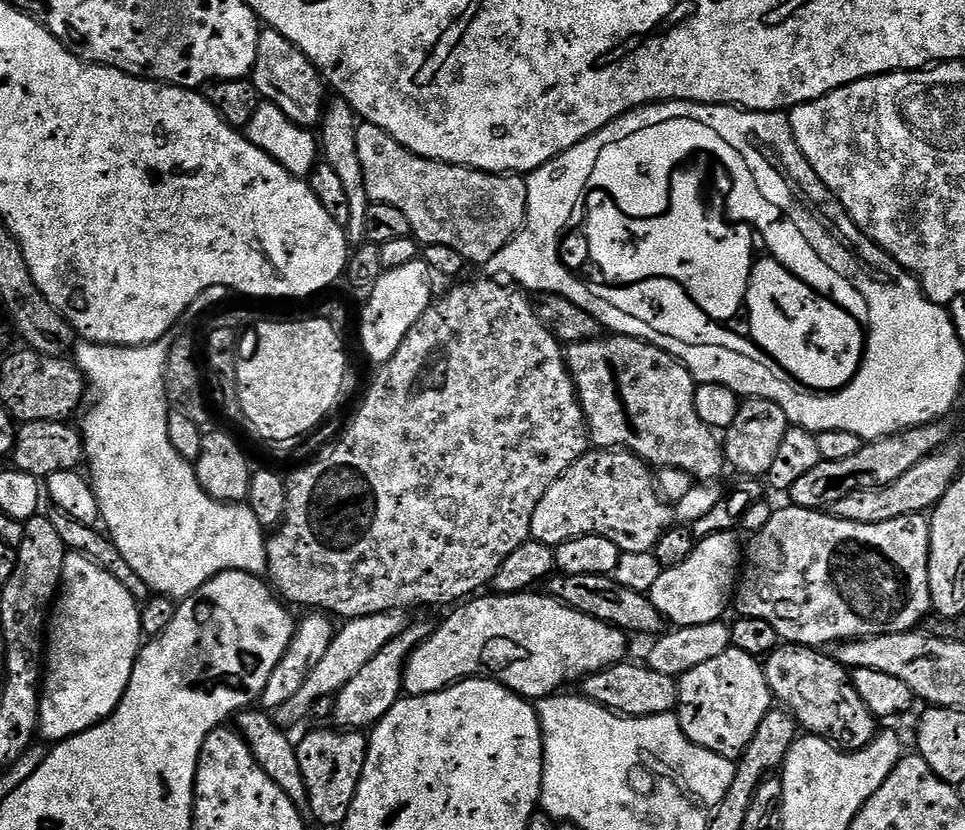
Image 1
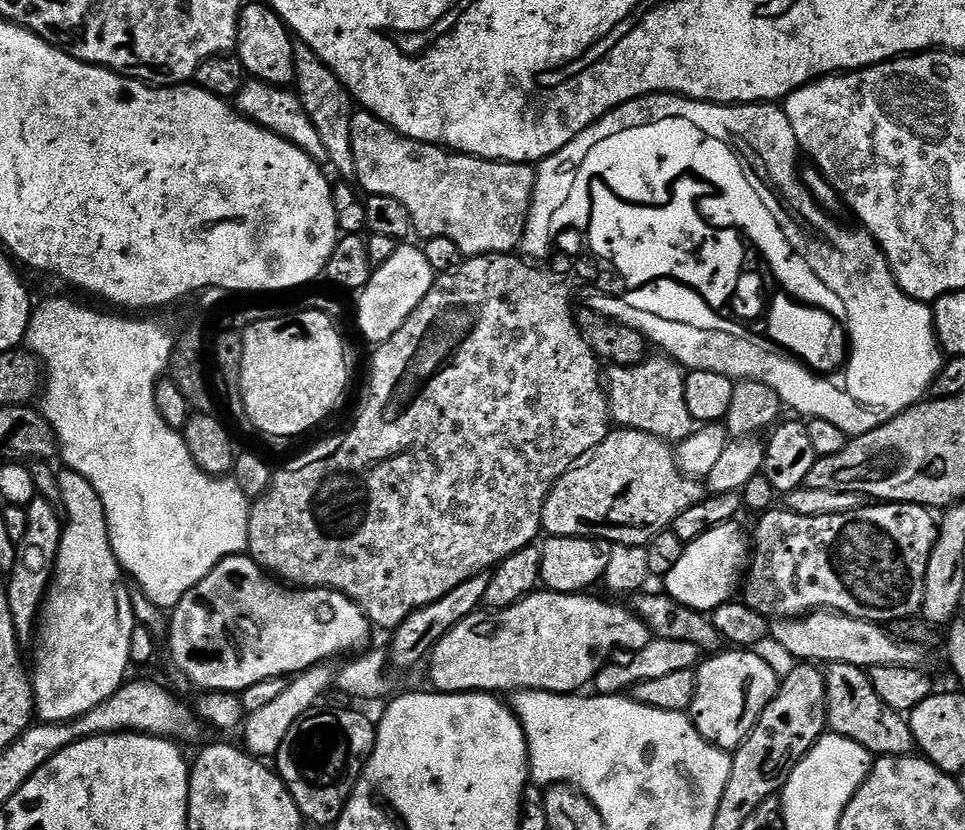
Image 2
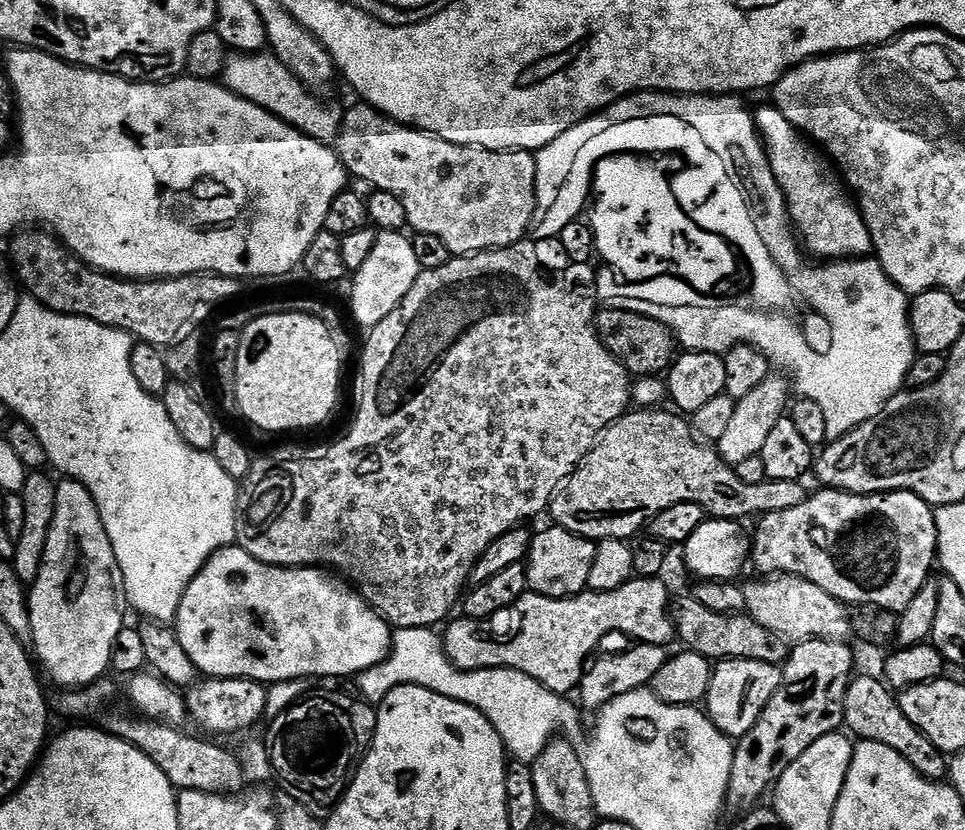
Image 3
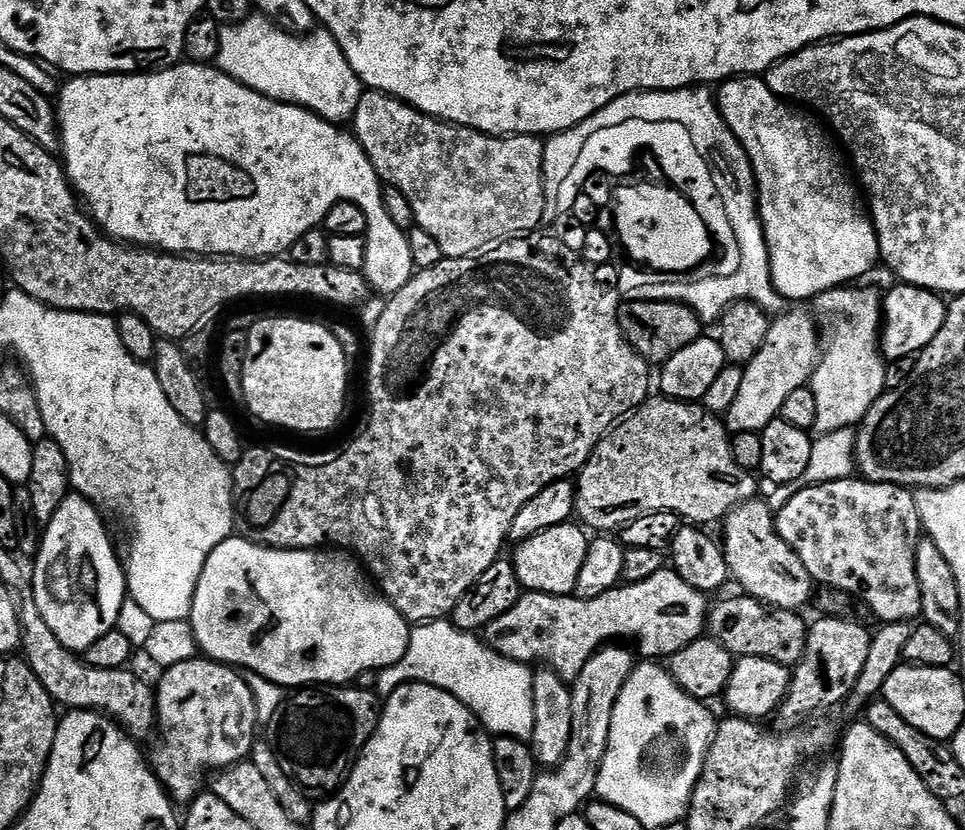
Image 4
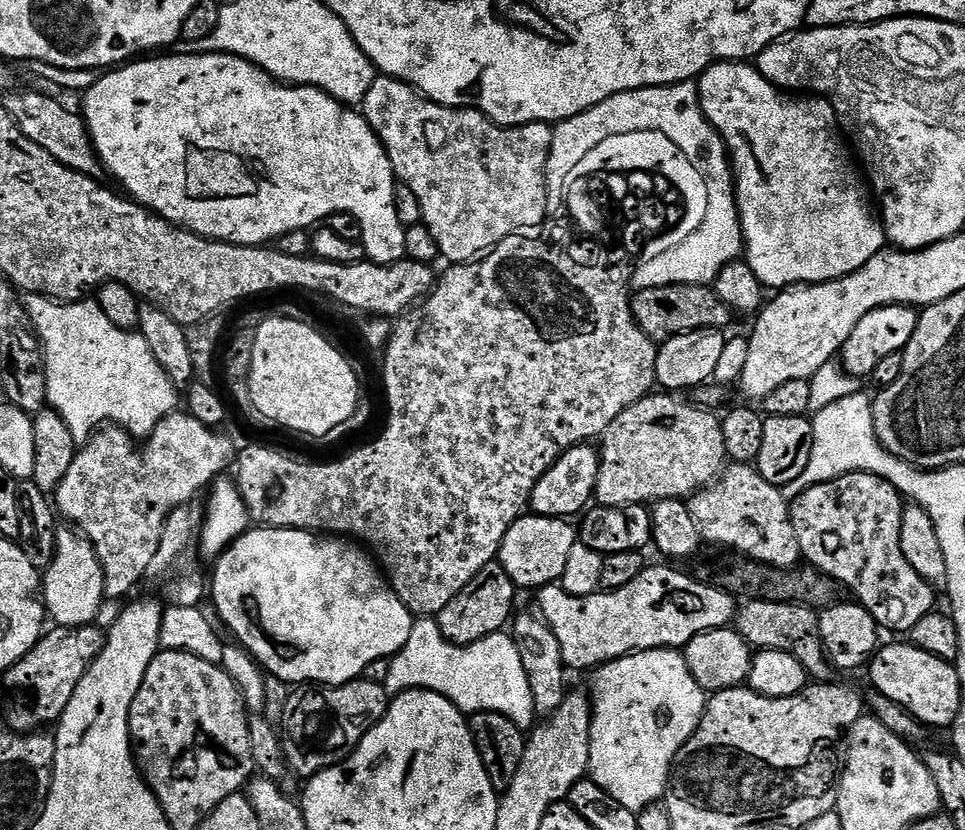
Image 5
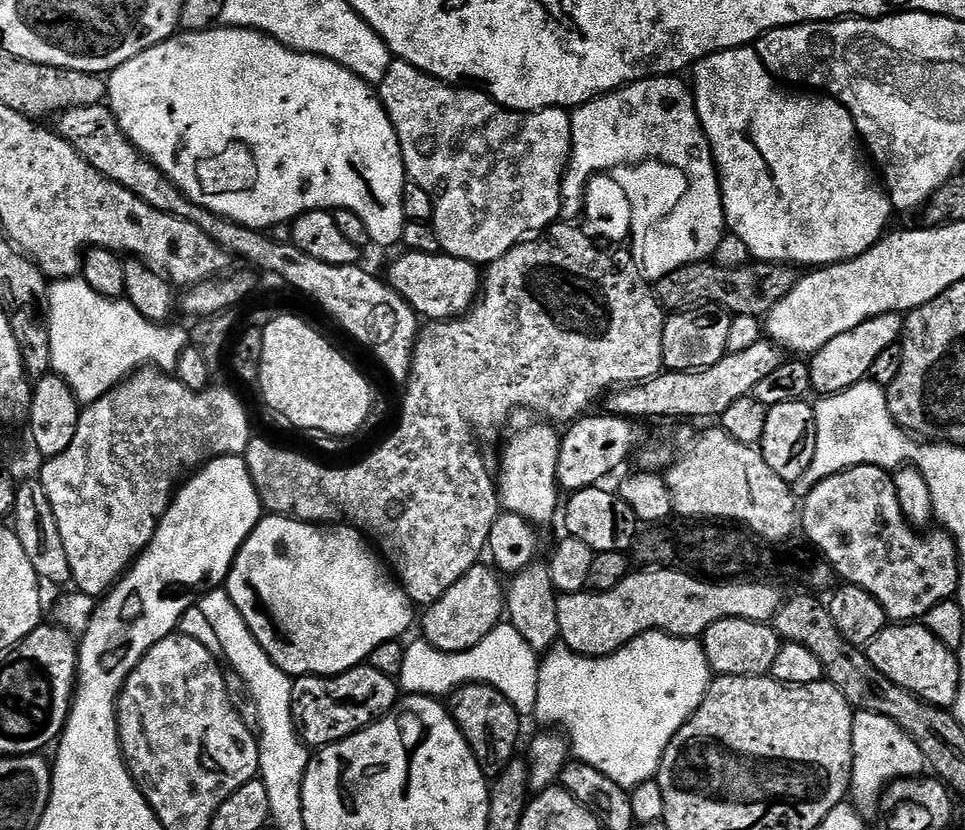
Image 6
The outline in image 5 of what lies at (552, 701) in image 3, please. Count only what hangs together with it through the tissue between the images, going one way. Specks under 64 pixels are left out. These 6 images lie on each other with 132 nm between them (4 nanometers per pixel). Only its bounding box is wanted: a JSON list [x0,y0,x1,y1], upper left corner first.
[384,619,536,732]

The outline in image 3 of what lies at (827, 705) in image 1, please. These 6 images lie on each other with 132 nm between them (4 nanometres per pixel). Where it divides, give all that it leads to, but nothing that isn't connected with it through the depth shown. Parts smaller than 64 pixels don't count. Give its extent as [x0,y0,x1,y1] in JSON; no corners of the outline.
[844,675,949,782]

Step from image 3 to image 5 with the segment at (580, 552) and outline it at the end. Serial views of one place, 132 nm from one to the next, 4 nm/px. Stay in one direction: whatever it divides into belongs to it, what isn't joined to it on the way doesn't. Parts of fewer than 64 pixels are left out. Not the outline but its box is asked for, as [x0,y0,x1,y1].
[498,514,578,590]

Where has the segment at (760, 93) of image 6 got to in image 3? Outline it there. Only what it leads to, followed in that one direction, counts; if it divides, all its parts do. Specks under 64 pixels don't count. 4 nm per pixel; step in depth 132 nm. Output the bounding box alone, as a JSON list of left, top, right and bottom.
[754,106,873,262]

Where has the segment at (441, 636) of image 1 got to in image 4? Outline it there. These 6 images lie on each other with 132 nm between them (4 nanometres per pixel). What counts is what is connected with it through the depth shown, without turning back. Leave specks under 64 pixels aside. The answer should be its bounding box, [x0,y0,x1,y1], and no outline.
[482,570,710,682]

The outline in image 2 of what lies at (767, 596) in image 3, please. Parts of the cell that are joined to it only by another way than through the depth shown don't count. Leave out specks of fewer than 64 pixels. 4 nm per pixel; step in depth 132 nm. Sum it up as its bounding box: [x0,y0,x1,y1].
[770,610,925,670]

